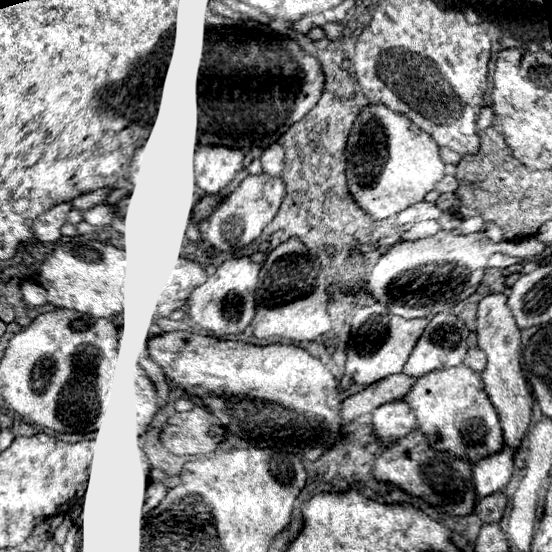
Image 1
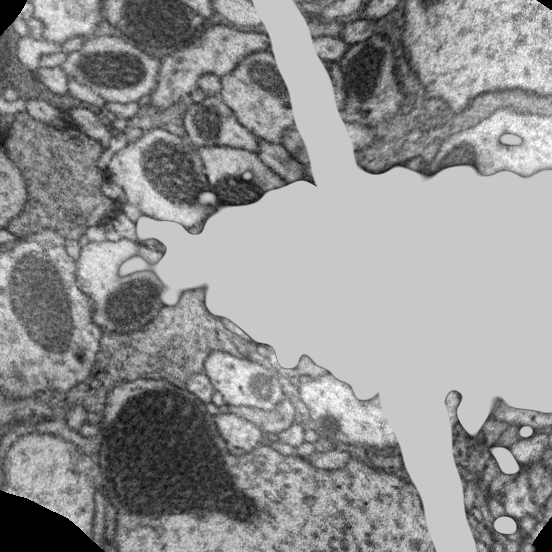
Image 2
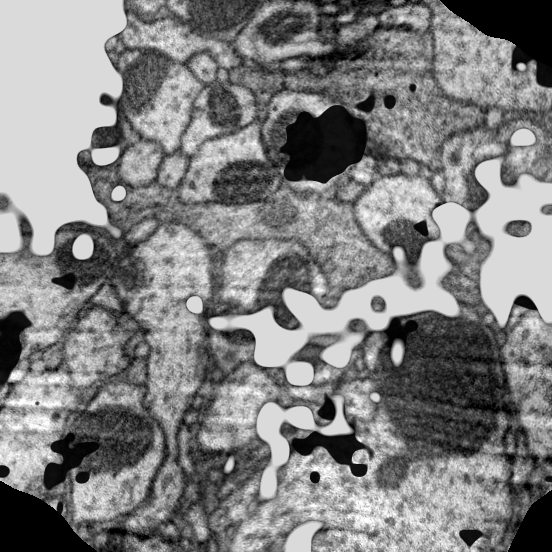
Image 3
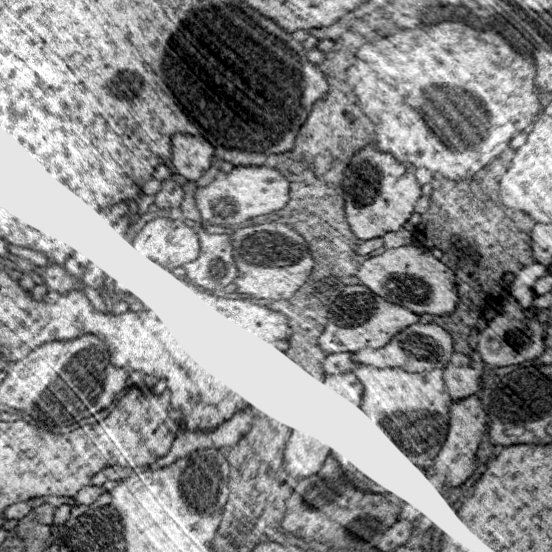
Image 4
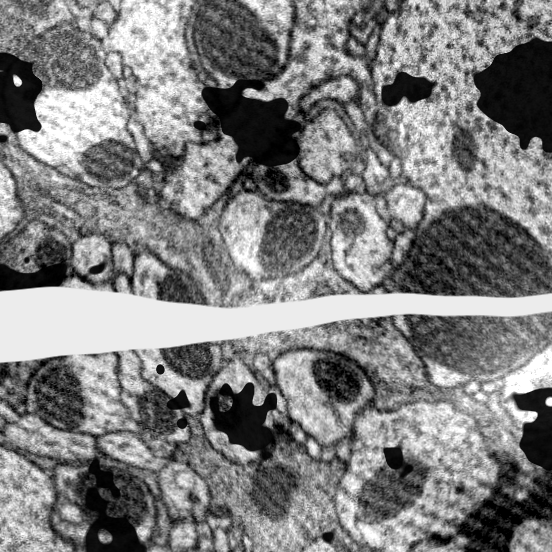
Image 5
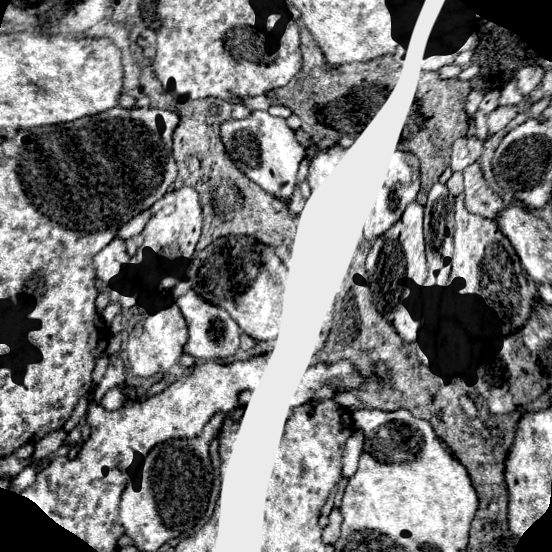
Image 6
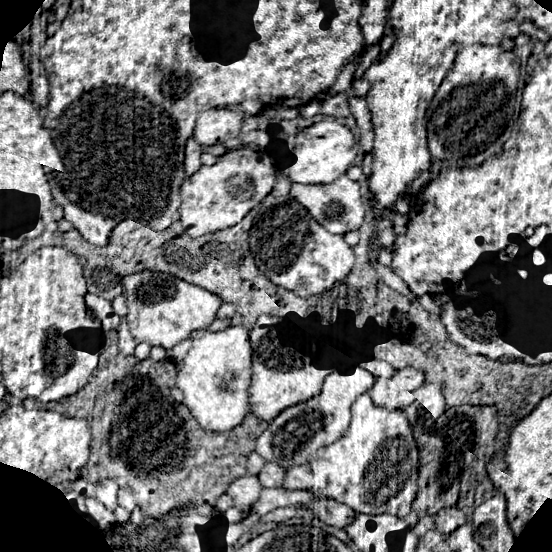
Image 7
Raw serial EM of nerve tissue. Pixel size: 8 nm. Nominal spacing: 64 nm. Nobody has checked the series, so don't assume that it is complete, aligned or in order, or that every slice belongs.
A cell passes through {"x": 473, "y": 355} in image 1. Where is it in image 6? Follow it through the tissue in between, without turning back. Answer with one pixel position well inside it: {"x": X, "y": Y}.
{"x": 477, "y": 198}

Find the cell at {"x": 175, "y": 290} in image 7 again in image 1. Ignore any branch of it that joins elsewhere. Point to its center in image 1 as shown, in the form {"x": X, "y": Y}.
{"x": 390, "y": 163}

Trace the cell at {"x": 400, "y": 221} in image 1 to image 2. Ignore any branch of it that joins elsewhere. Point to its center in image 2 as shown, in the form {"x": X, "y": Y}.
{"x": 124, "y": 227}

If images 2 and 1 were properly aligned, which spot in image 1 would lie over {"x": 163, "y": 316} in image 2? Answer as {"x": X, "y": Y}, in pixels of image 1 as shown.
{"x": 339, "y": 174}

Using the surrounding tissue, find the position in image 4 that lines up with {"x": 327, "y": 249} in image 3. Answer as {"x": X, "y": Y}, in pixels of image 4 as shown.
{"x": 321, "y": 238}

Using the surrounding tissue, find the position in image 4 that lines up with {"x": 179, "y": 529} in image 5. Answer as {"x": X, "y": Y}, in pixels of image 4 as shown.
{"x": 546, "y": 346}

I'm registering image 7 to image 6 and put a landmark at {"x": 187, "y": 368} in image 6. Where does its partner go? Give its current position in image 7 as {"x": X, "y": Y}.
{"x": 363, "y": 173}

